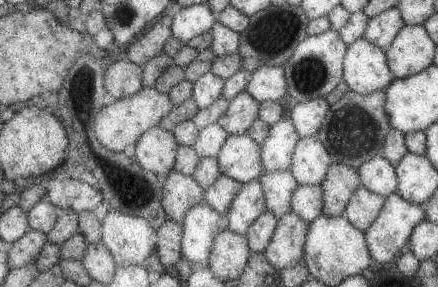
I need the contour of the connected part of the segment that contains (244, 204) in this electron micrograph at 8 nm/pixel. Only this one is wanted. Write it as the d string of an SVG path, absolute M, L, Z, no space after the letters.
M258 177L242 184L226 211L226 229L244 235L250 223L266 209Z

